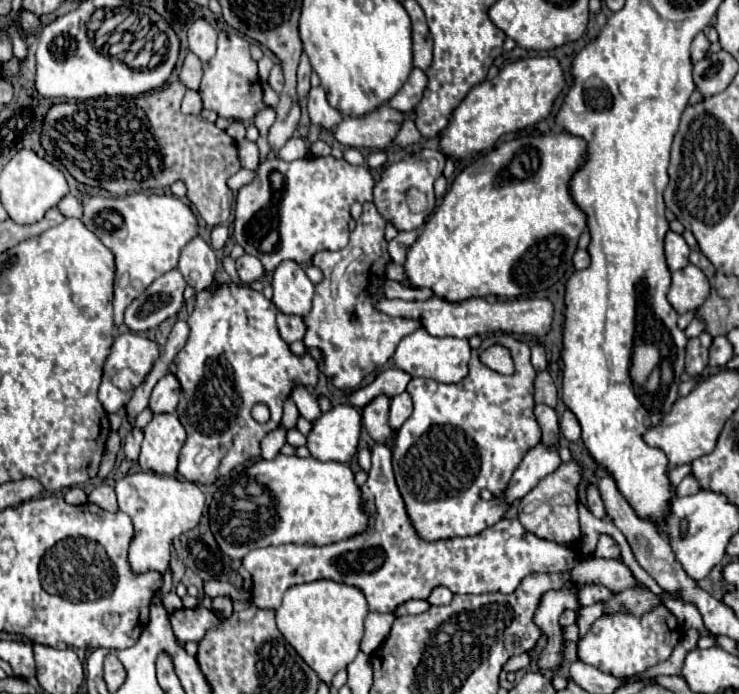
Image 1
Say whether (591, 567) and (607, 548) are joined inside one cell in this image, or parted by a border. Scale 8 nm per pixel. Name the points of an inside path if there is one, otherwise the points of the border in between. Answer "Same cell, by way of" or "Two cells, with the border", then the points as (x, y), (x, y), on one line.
Two cells, with the border (593, 557), (603, 558), (606, 560), (620, 559)

